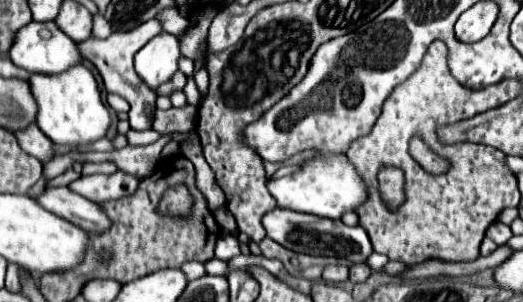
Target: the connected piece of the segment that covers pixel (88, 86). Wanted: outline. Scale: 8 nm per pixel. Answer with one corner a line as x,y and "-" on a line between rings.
79,65
67,75
31,75
31,89
39,105
37,125
55,143
67,147
85,147
103,139
111,127
111,115
99,97
93,73

